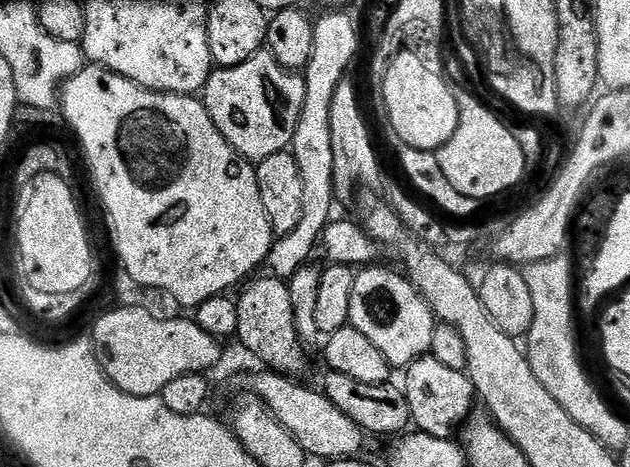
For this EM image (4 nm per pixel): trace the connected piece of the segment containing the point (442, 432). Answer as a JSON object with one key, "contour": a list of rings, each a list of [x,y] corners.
{"contour":[[[431,354],[412,360],[412,364],[405,367],[404,374],[406,379],[400,382],[400,389],[408,400],[413,429],[428,436],[454,438],[456,431],[471,417],[475,409],[473,406],[474,402],[476,403],[476,395],[470,375],[465,370],[440,364],[440,360],[436,360],[436,356]]]}

